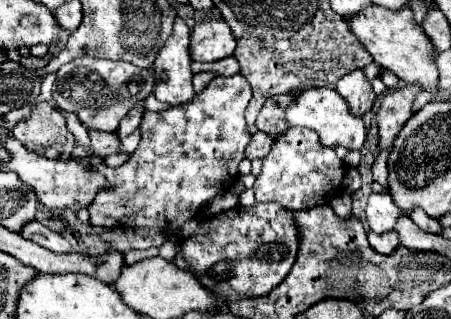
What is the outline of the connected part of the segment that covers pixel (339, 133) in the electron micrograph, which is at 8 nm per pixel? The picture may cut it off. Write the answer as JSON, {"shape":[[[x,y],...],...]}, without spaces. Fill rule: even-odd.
{"shape":[[[310,88],[304,90],[294,104],[288,106],[286,110],[286,122],[288,126],[304,126],[310,130],[316,130],[320,136],[320,142],[338,148],[344,146],[348,150],[362,150],[366,142],[366,126],[360,116],[354,116],[346,104],[346,100],[332,88]]]}

